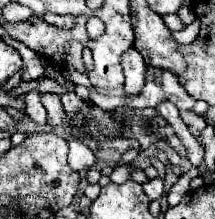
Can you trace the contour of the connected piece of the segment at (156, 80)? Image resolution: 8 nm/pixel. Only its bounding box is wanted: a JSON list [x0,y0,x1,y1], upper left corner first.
[91,67,195,111]

